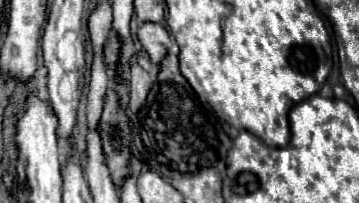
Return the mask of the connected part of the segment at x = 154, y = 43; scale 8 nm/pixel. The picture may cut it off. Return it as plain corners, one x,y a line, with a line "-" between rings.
144,22
138,30
138,40
144,46
144,50
150,54
150,60
154,64
160,64
160,60
166,56
168,48
172,46
172,36
166,30
164,24
156,22

